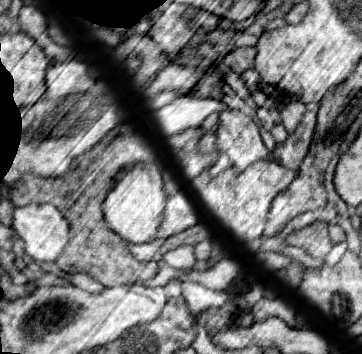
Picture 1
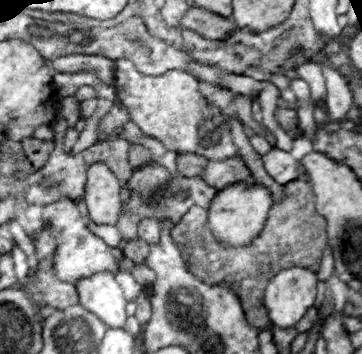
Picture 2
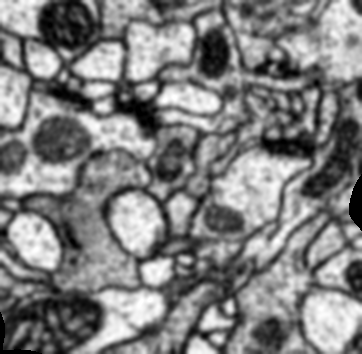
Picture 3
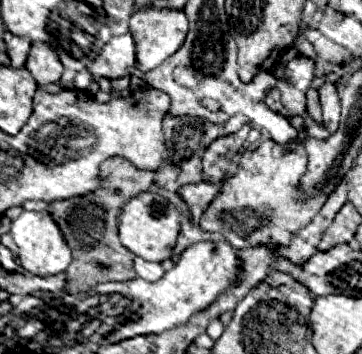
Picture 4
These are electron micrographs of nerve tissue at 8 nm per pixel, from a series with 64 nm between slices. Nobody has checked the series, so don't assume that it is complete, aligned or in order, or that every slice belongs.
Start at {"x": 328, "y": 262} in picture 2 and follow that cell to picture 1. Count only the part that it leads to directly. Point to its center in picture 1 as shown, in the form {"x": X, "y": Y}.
{"x": 81, "y": 280}

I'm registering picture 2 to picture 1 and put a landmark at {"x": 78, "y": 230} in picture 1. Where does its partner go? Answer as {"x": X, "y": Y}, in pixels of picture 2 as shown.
{"x": 280, "y": 264}

